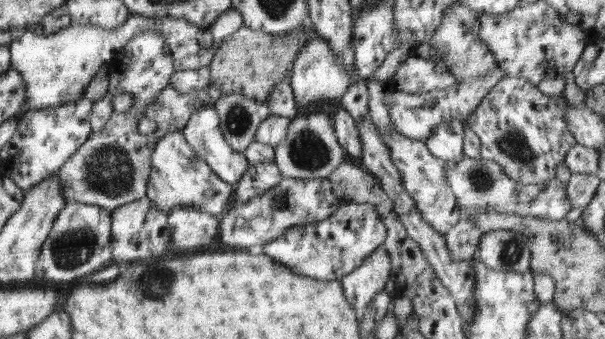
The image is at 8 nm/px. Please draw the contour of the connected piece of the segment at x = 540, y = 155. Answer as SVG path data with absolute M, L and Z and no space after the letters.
M508 77L498 80L488 93L479 101L476 109L466 117L470 129L480 138L482 159L500 164L504 173L520 184L537 184L555 179L557 165L565 161L568 150L576 147L577 142L568 129L565 109L570 106L564 96L545 96L537 86L522 77Z

